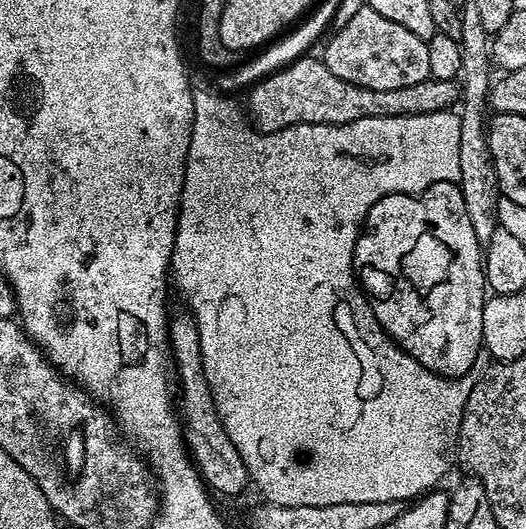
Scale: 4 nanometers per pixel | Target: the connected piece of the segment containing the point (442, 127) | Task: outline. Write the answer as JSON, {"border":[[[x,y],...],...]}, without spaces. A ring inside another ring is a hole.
{"border":[[[196,91],[193,95],[191,141],[170,271],[174,281],[176,278],[179,282],[179,292],[187,299],[190,315],[197,326],[200,362],[214,404],[214,415],[223,425],[223,433],[239,455],[240,462],[247,468],[250,483],[259,487],[266,503],[281,506],[329,506],[390,500],[405,502],[434,489],[447,464],[443,457],[443,424],[454,425],[462,416],[476,377],[468,374],[442,380],[428,368],[414,362],[387,364],[386,358],[363,337],[355,321],[355,312],[351,309],[355,300],[353,292],[357,290],[355,244],[369,210],[381,198],[398,192],[418,194],[437,182],[458,181],[461,175],[458,162],[460,117],[455,117],[454,111],[446,110],[416,116],[374,116],[348,124],[292,124],[280,132],[260,132],[246,119],[243,121],[229,101],[222,100],[227,98],[215,92]]]}

